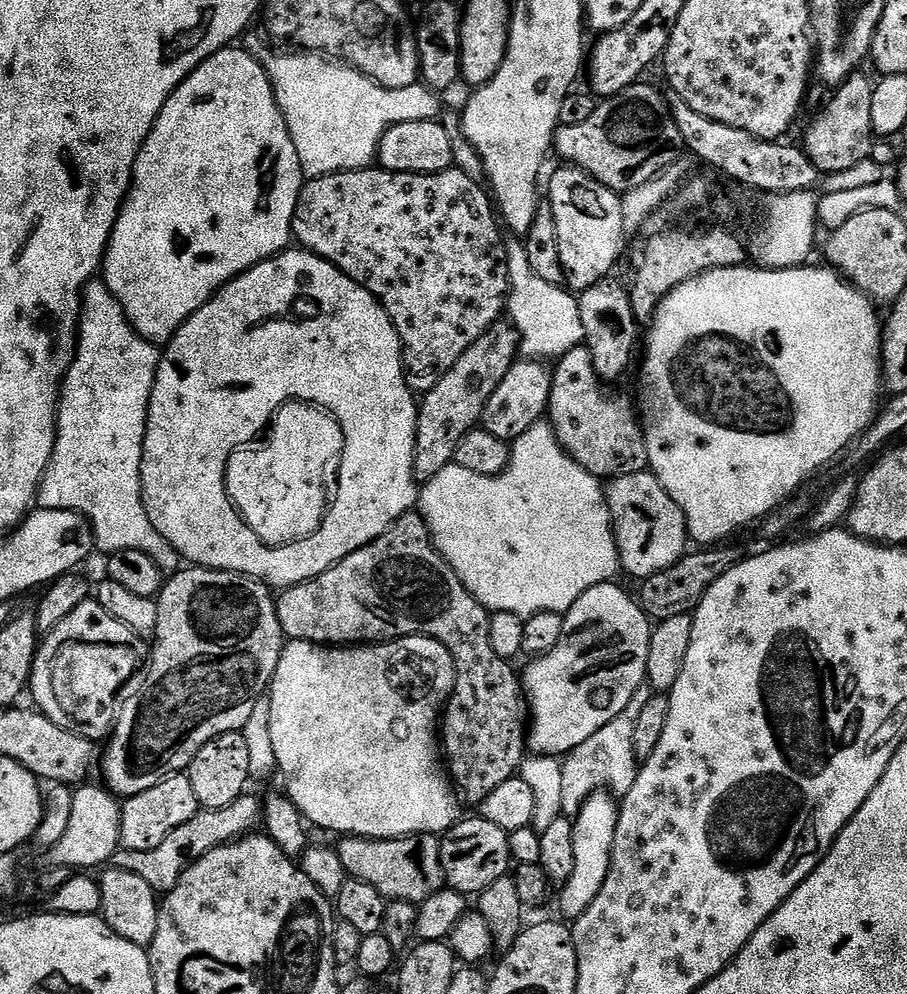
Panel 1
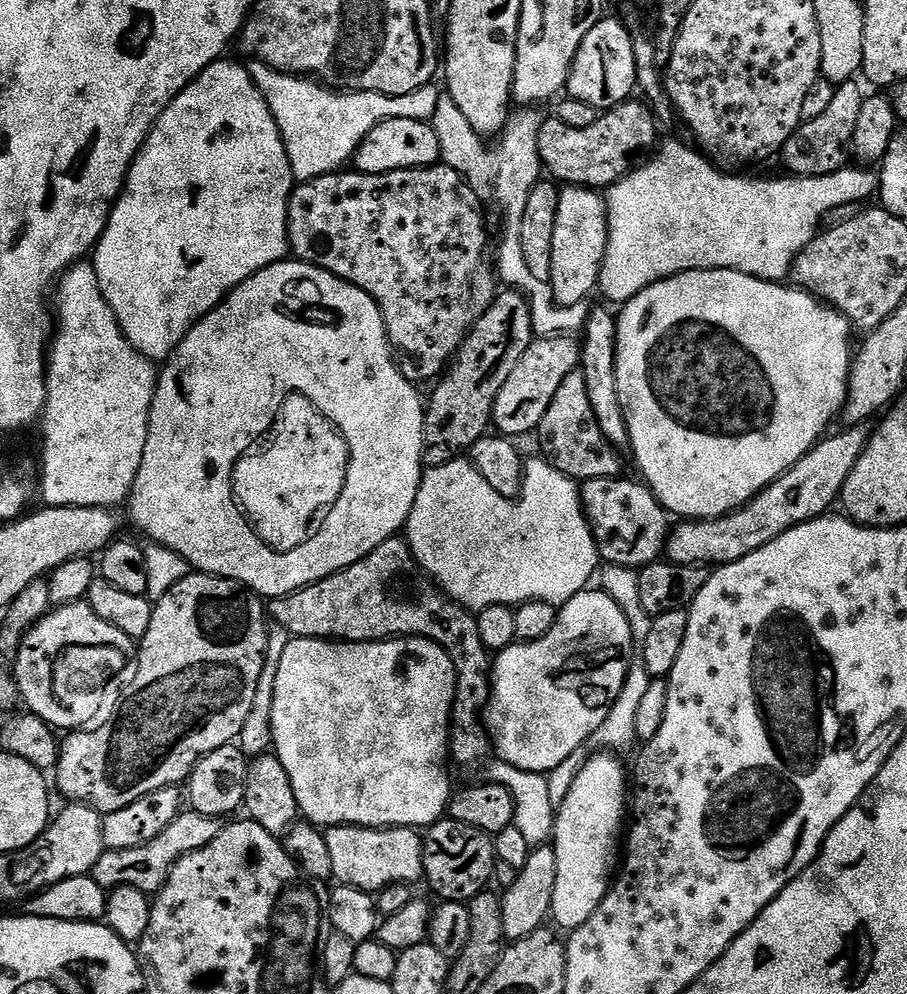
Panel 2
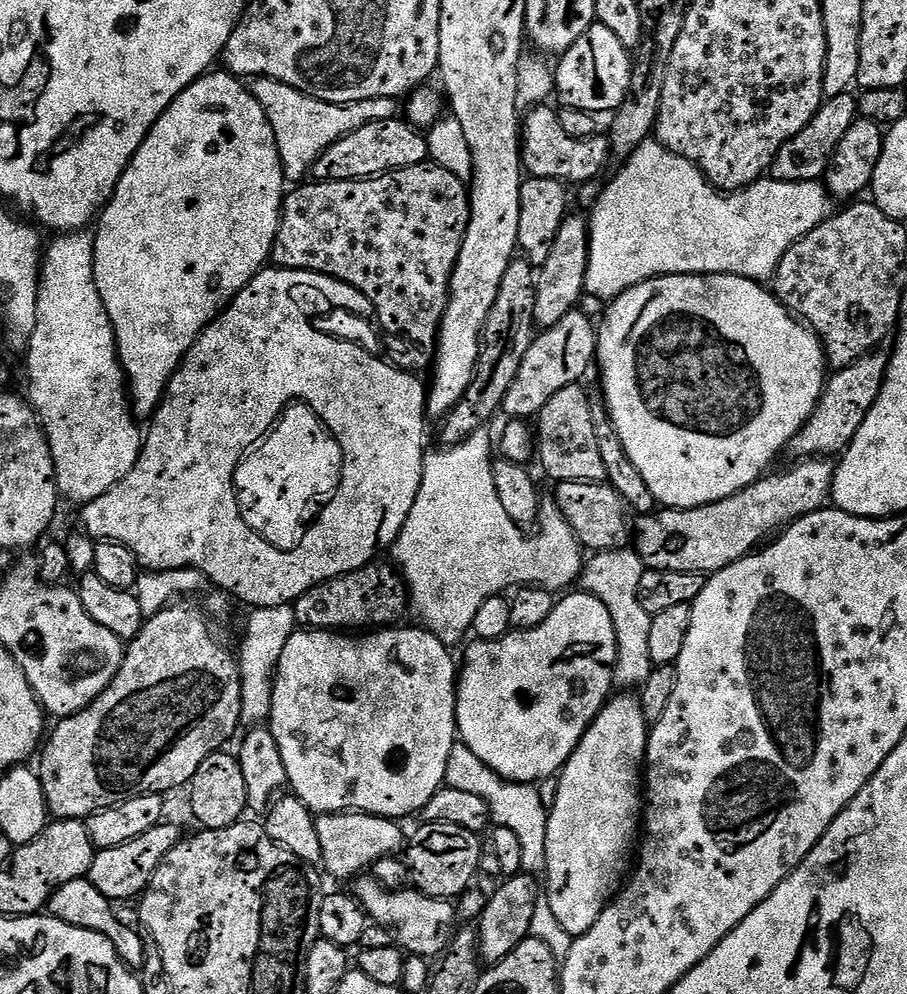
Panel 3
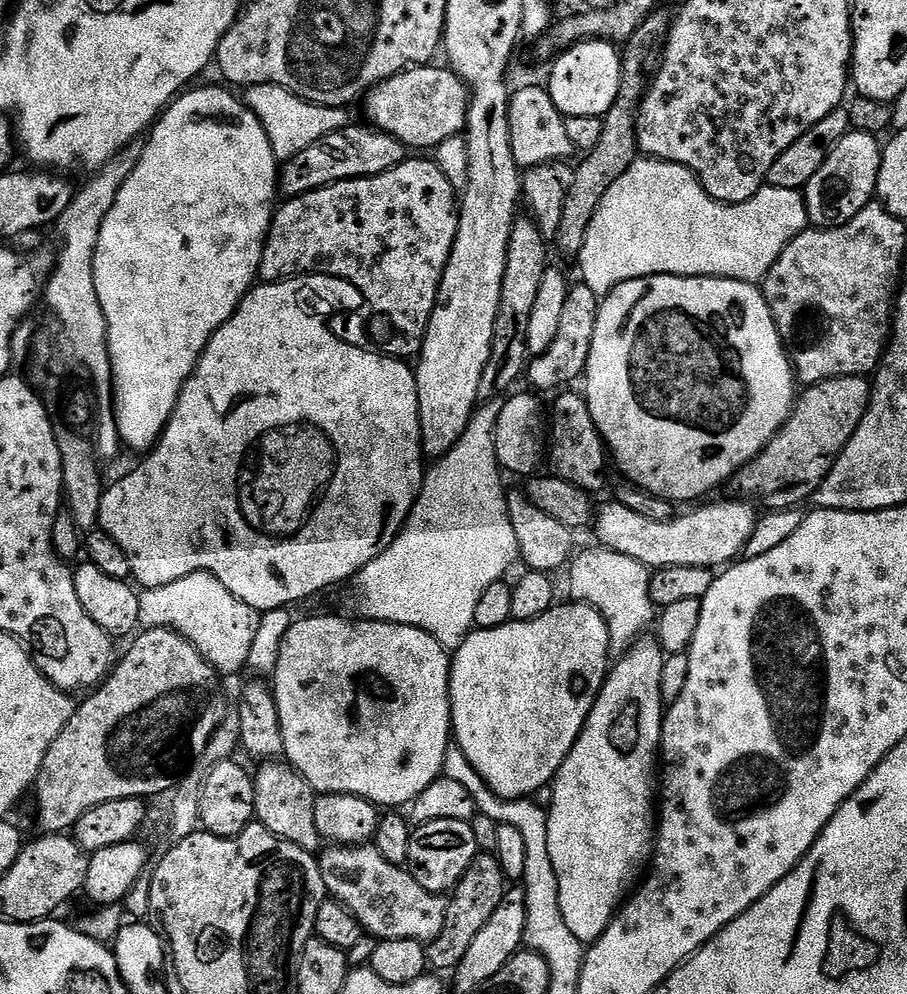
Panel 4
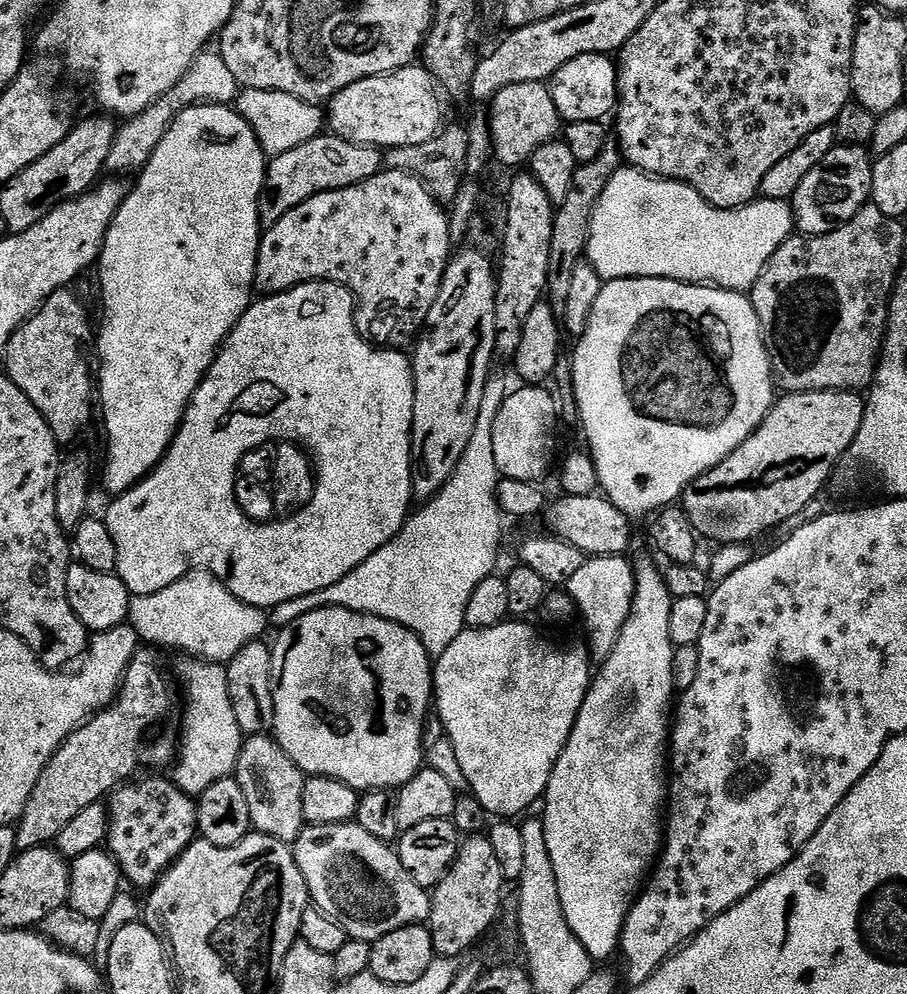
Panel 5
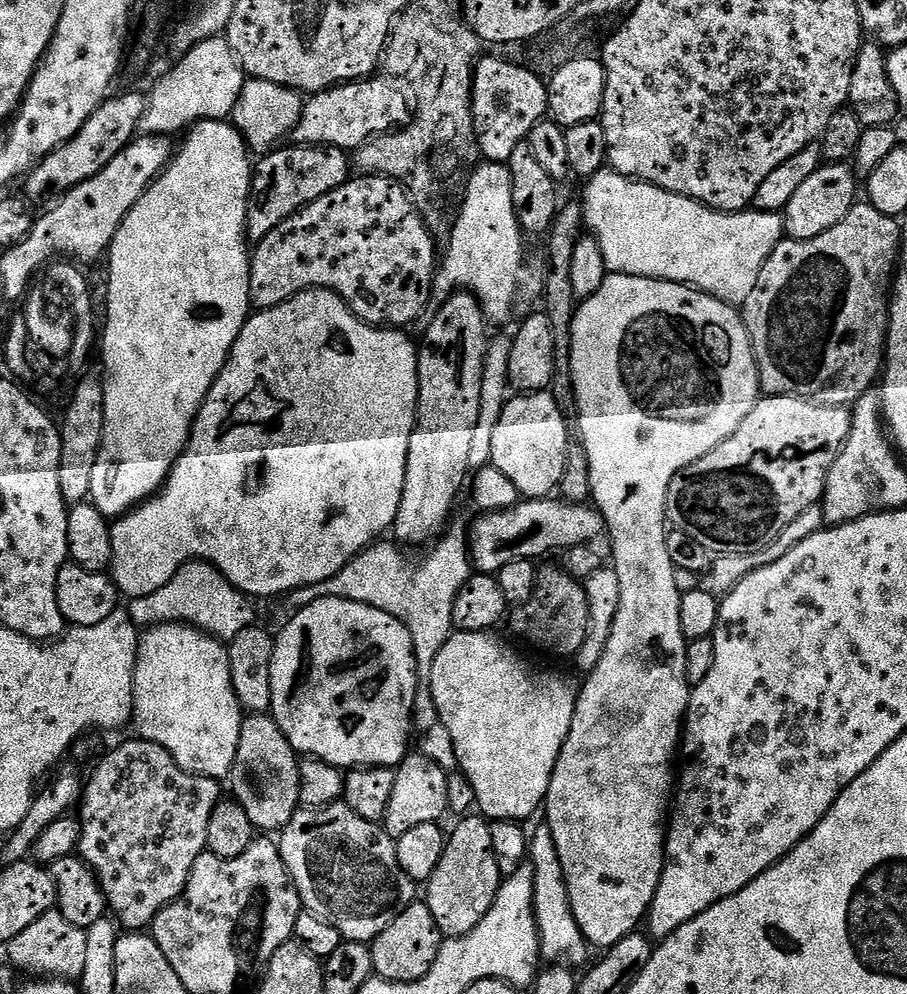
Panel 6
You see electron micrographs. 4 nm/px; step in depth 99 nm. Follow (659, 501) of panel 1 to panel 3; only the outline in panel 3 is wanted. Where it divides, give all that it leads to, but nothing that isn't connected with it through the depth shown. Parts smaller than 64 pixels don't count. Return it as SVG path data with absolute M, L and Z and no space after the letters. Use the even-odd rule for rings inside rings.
M559 482L555 485L555 488L554 503L556 503L558 510L566 518L566 522L574 530L574 534L580 539L580 543L585 549L592 548L590 550L593 553L598 553L629 547L630 520L628 524L628 516L630 517L630 509L618 494L618 490L614 490L611 484L607 482L599 484L594 482Z

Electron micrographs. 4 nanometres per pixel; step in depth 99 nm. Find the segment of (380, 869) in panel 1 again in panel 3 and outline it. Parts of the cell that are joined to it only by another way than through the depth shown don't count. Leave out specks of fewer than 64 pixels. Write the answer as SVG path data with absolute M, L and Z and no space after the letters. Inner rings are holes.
M325 812L315 817L318 842L322 845L322 868L336 880L348 880L367 873L373 864L405 847L406 836L400 833L395 819L369 812Z

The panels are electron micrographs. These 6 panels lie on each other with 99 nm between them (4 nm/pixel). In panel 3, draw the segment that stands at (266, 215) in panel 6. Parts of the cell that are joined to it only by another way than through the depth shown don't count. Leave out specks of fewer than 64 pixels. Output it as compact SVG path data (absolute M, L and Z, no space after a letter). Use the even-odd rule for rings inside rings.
M404 118L379 120L370 122L366 126L354 130L349 136L343 136L341 140L334 142L334 146L330 146L316 159L310 176L316 182L322 180L371 180L384 175L385 172L396 172L400 168L418 166L428 159L428 138L421 129Z

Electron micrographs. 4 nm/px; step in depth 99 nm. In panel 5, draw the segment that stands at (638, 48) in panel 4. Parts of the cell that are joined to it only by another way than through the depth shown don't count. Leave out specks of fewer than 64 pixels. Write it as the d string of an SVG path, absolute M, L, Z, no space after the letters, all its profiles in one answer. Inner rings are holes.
M610 140L602 153L592 162L579 165L572 178L572 184L563 202L557 207L554 222L554 235L550 244L550 261L547 270L546 298L556 316L563 317L566 310L567 297L571 291L571 281L574 279L574 269L582 262L588 249L590 226L593 212L600 201L602 191L608 185L608 180L618 172L624 159L619 145Z

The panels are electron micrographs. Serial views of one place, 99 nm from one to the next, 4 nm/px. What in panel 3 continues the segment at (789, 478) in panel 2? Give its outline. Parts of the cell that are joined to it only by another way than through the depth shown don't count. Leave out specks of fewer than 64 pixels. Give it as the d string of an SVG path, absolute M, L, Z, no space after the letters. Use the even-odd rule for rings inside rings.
M804 458L796 463L800 464L786 469L785 472L773 471L771 474L765 474L742 491L735 492L730 498L722 498L713 504L703 504L701 508L664 508L641 515L637 519L640 521L637 524L635 521L634 524L635 551L647 567L701 574L720 572L742 557L752 555L769 537L779 533L792 521L801 520L811 512L819 512L829 503L836 464L828 458Z

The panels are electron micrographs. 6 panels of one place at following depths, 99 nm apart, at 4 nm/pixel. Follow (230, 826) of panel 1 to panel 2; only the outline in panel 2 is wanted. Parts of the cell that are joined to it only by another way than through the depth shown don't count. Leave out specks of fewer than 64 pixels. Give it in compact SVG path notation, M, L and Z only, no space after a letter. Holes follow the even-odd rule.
M191 810L181 811L179 816L158 834L152 842L146 842L146 846L138 846L134 850L105 850L98 858L98 862L91 870L91 877L105 890L113 890L118 887L134 887L140 892L155 894L168 880L168 873L173 865L183 856L214 842L218 838L221 821L214 816L203 816Z

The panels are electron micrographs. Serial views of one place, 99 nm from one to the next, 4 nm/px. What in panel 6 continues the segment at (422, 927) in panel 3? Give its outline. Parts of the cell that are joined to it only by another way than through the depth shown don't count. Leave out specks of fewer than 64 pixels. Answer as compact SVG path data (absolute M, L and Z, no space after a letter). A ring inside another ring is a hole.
M337 802L325 808L301 807L294 818L279 833L280 853L300 891L300 903L307 911L318 914L330 926L338 926L345 941L371 942L375 940L398 914L402 914L411 904L417 903L417 881L411 880L402 870L396 853L396 840L377 821L364 820L350 806Z

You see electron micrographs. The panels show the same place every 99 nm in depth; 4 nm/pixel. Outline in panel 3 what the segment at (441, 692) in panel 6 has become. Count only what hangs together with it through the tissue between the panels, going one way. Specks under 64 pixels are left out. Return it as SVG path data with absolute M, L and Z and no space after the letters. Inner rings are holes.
M583 590L572 591L565 600L557 599L550 618L546 618L542 626L525 632L513 630L497 640L472 642L458 676L456 731L459 739L470 746L490 770L519 784L536 784L555 777L614 692L614 621L598 597Z

